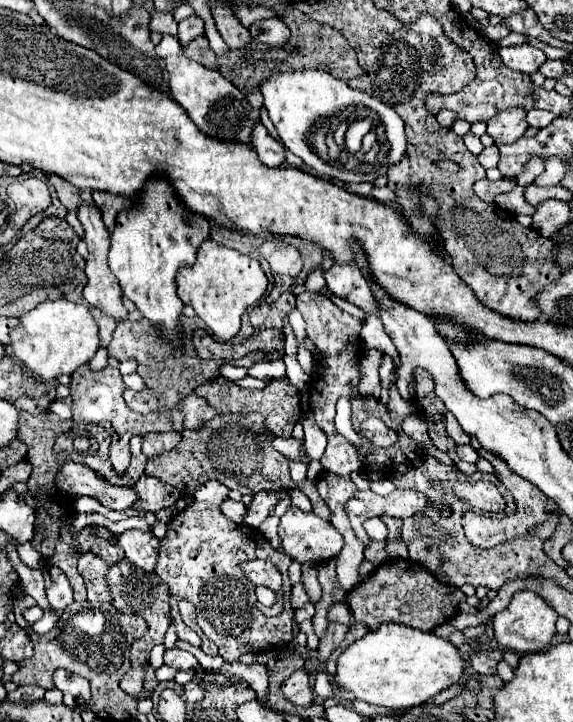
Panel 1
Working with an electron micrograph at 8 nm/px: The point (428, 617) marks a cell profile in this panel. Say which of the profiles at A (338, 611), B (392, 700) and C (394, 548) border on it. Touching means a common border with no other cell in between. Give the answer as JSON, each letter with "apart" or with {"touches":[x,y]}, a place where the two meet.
{"A":{"touches":[352,613]},"B":{"touches":[372,631]},"C":{"touches":[397,558]}}

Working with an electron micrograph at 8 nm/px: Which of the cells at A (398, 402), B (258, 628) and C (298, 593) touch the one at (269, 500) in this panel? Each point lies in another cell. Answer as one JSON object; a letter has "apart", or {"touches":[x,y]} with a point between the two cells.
{"A":"apart","B":{"touches":[250,526]},"C":"apart"}

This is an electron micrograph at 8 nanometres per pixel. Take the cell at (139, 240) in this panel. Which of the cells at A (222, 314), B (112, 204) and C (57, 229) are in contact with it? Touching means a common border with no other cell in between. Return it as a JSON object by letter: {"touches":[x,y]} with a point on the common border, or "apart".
{"A":{"touches":[186,265]},"B":{"touches":[119,212]},"C":"apart"}

